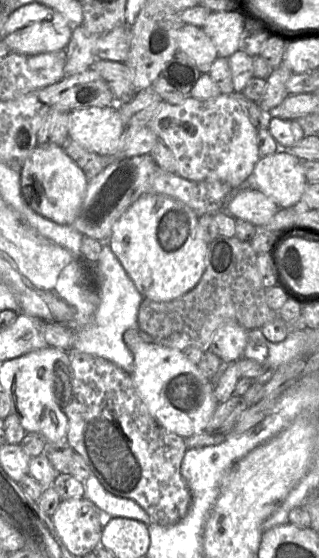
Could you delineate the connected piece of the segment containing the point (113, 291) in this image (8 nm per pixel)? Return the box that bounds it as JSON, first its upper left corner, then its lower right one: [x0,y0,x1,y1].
[71,244,154,374]

